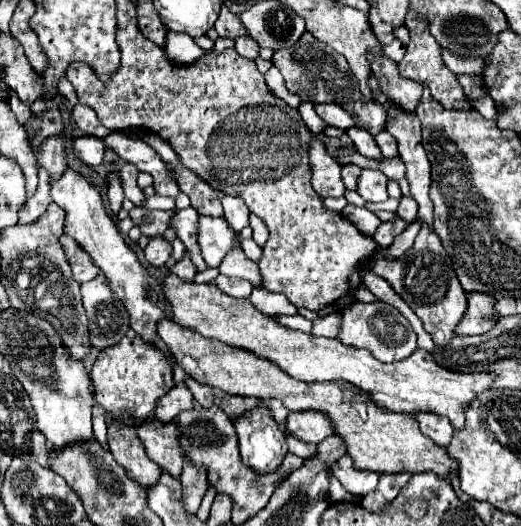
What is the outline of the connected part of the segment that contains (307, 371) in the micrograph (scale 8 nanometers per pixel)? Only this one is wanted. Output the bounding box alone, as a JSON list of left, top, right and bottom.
[163,274,493,430]

